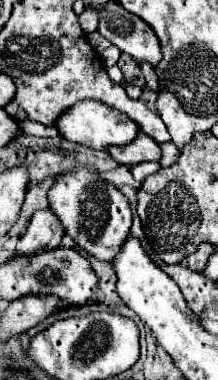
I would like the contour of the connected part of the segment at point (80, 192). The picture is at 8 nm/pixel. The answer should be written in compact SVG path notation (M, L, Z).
M77 165L61 173L47 193L49 209L57 213L65 233L89 255L113 261L125 243L131 227L129 199L115 187L105 183L91 165Z

